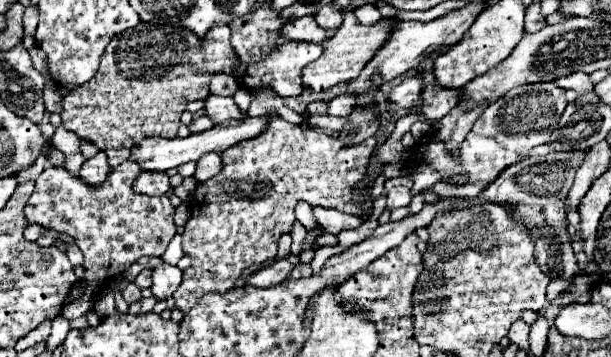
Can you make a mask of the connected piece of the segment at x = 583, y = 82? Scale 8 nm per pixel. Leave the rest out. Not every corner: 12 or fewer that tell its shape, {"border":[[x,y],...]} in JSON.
{"border":[[577,72],[557,78],[555,84],[577,94],[593,90],[589,74]]}

